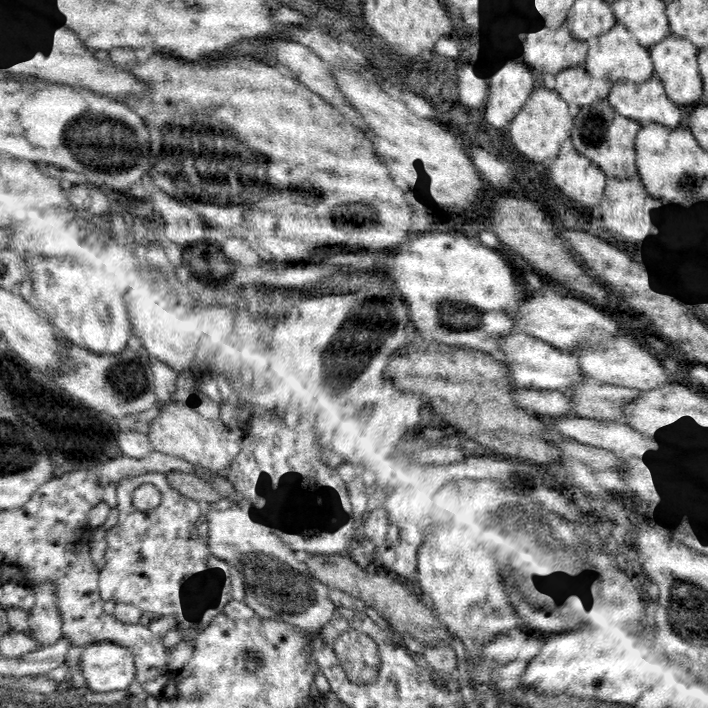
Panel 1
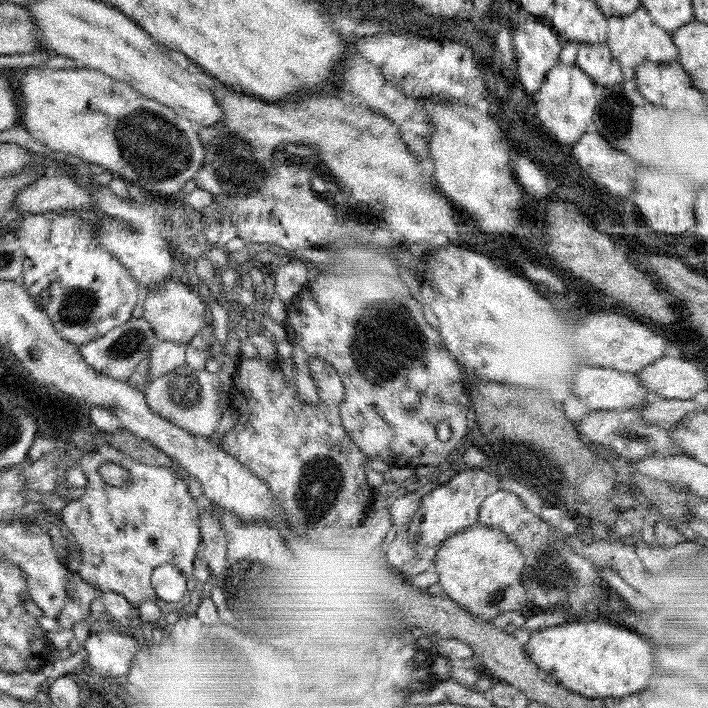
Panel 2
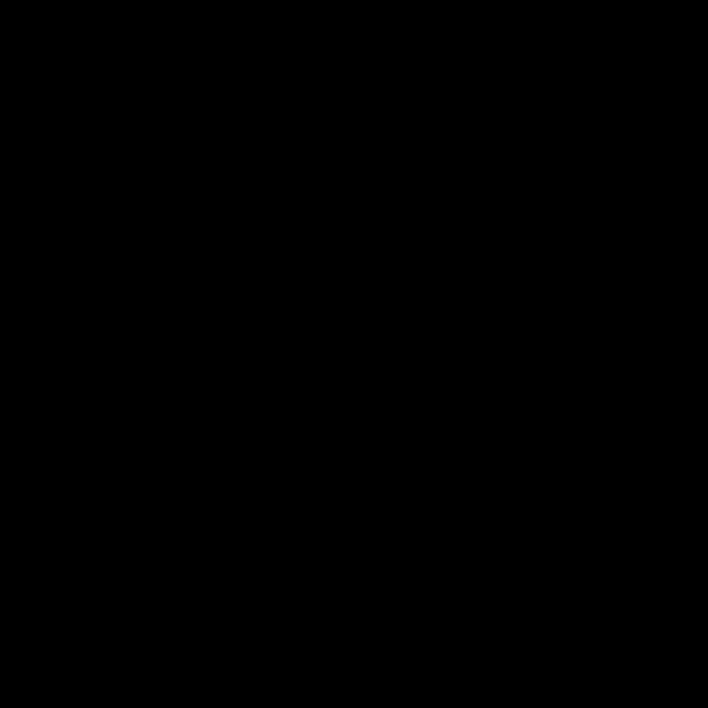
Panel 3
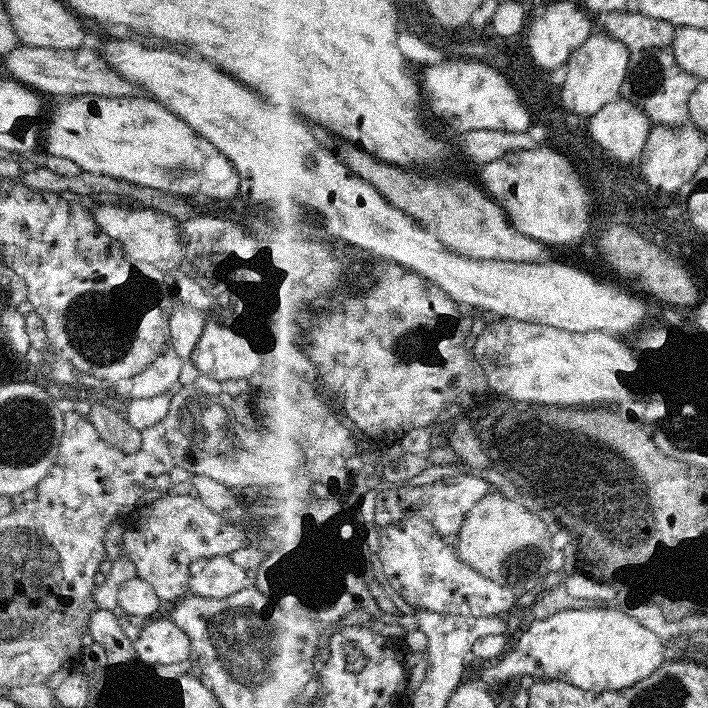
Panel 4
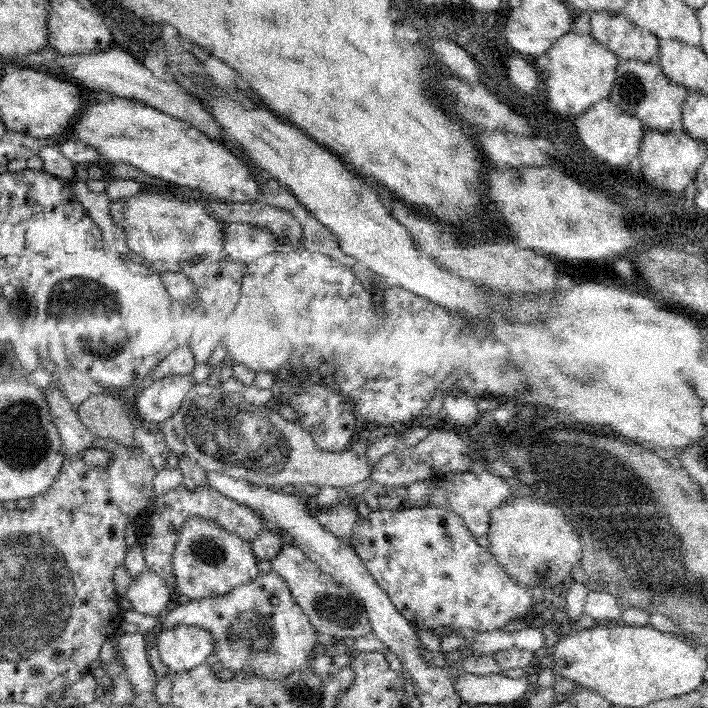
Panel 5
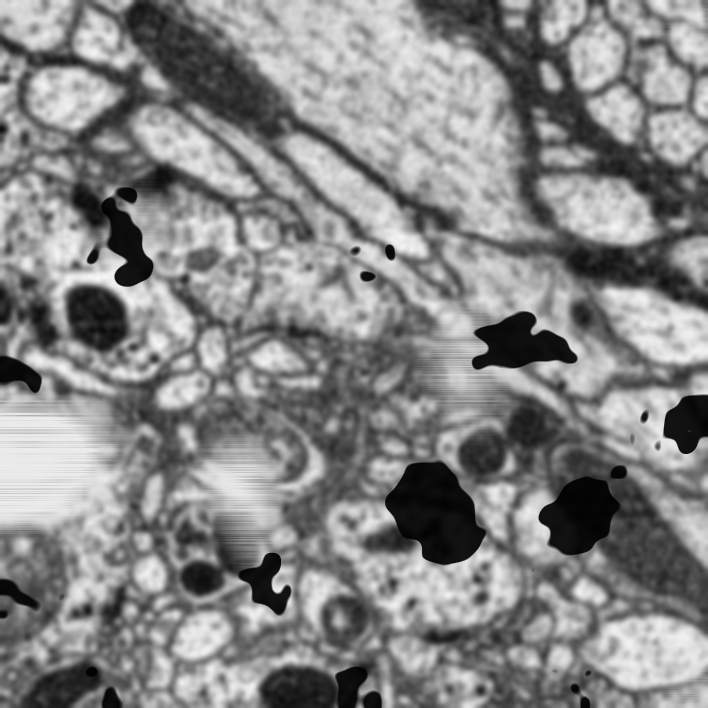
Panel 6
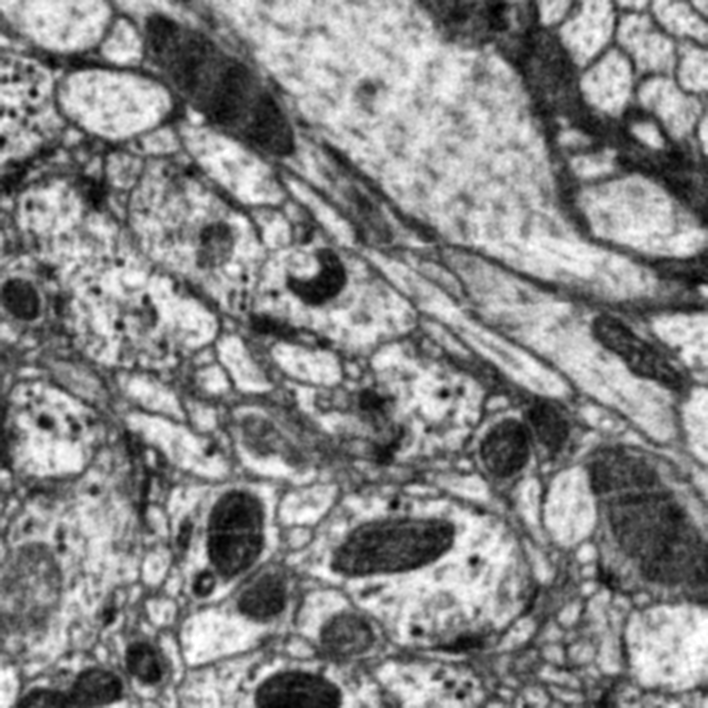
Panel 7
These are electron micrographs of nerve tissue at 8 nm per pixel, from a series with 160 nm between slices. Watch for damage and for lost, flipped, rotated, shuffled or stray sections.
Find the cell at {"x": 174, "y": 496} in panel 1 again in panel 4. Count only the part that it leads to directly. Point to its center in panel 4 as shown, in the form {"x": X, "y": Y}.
{"x": 161, "y": 538}

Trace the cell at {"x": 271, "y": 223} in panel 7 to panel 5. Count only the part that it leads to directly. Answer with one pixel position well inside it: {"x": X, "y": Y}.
{"x": 247, "y": 242}

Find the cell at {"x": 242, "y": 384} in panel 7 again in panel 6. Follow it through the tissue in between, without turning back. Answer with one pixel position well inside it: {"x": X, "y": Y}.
{"x": 213, "y": 346}

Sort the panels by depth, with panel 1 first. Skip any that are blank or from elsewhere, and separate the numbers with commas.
1, 2, 4, 5, 6, 7

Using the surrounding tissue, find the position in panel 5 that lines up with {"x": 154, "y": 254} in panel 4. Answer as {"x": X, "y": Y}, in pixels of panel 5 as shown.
{"x": 144, "y": 245}

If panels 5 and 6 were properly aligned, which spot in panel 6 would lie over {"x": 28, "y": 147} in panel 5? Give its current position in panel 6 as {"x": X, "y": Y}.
{"x": 30, "y": 147}

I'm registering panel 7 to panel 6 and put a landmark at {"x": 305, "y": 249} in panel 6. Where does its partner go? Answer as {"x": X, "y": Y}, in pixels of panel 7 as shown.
{"x": 300, "y": 252}

